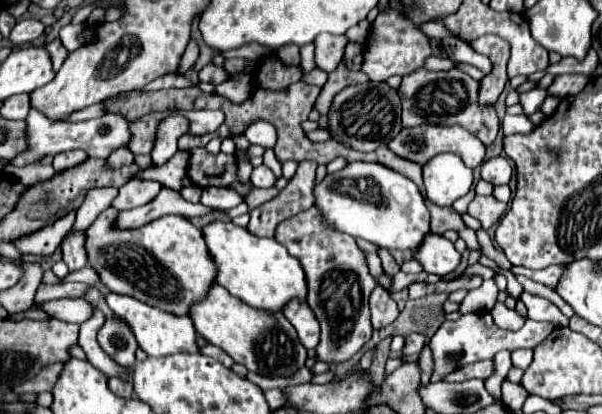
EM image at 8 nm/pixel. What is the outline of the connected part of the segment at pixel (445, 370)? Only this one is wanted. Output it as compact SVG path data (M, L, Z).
M476 311L476 313L468 313L462 315L458 321L446 321L430 339L430 351L432 351L432 359L434 359L434 371L430 375L430 381L444 381L444 377L452 371L456 371L458 367L464 367L468 363L480 361L480 359L492 359L498 351L502 349L534 349L536 345L540 345L550 333L552 333L554 325L550 323L538 323L538 321L526 321L522 329L514 331L504 331L500 327L496 327L496 323L492 321L490 313L486 311Z

